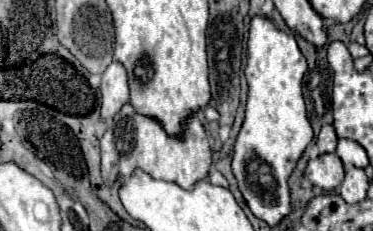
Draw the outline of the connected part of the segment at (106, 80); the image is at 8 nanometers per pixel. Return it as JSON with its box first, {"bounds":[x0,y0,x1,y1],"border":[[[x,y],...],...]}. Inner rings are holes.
{"bounds":[101,61,129,125],"border":[[[113,61],[101,81],[101,95],[103,95],[103,105],[101,105],[101,119],[111,125],[113,117],[119,113],[119,109],[129,101],[129,87],[127,87],[127,73],[125,67],[117,61]]]}

